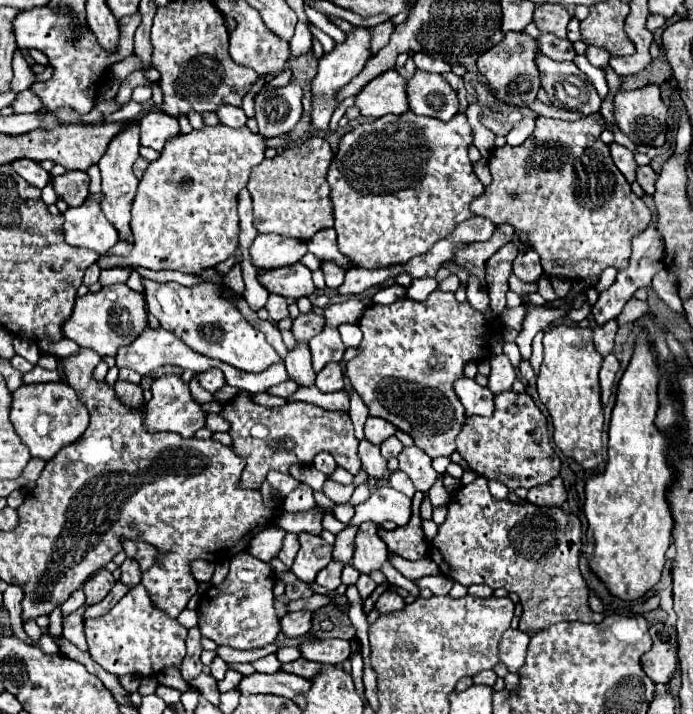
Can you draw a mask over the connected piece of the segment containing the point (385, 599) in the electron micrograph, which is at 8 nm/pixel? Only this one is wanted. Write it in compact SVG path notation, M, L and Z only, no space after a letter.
M387 590L387 592L383 592L383 594L379 596L379 600L377 600L377 604L375 604L375 610L377 610L379 614L393 614L393 612L399 612L403 606L405 606L403 598L401 598L397 592Z

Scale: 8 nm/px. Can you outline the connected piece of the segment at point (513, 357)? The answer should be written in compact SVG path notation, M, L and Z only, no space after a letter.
M505 342L503 347L503 353L509 358L515 371L519 372L519 364L521 361L519 348L515 342Z

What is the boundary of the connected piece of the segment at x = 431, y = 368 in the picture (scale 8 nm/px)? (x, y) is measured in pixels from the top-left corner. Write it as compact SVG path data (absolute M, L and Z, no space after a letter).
M435 290L425 302L401 298L389 306L371 304L363 312L359 328L363 332L363 342L359 346L359 354L347 362L345 372L355 392L369 408L369 414L385 418L399 430L407 432L415 440L415 446L425 450L431 458L451 456L455 452L455 436L465 420L463 406L453 392L453 382L463 376L465 362L479 362L489 352L489 344L485 340L487 324L483 314L473 310L469 302L455 302L451 292Z

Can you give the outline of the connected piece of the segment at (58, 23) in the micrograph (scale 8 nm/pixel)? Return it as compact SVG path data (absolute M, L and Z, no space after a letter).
M47 6L33 8L31 12L19 12L13 20L13 34L17 40L17 48L19 50L27 50L27 48L41 50L49 58L49 64L55 68L55 74L51 80L35 82L29 90L33 94L37 94L37 98L43 102L45 110L71 108L77 114L91 112L91 108L95 106L97 90L105 80L101 76L107 76L111 64L133 54L133 34L135 34L139 22L141 22L139 12L135 16L125 16L119 22L119 28L121 28L119 56L111 56L109 52L103 52L103 48L99 48L99 44L91 32L79 32L77 34L79 38L73 40L75 24L73 24L73 16L69 12L55 12Z

